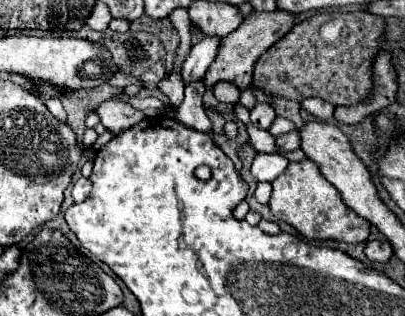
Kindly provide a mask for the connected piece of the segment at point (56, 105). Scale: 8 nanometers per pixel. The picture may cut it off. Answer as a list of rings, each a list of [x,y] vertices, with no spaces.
[[[47,99],[44,103],[48,110],[62,123],[67,123],[67,115],[59,99]]]

